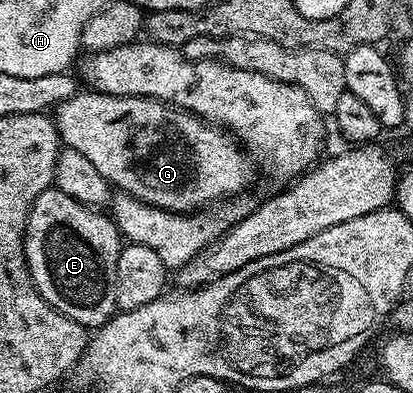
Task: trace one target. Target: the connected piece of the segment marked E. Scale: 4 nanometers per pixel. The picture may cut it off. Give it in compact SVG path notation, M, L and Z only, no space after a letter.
M52 185L31 207L23 248L36 289L65 317L98 329L116 314L115 278L121 246L119 228L110 214L73 201Z

